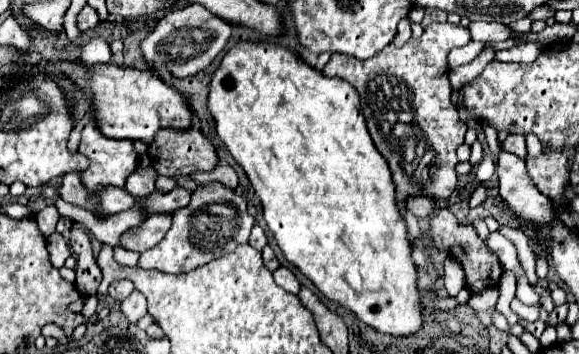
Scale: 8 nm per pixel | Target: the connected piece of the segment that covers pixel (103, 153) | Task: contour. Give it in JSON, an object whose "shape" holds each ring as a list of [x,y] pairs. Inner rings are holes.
{"shape":[[[91,117],[91,121],[83,129],[83,139],[81,139],[81,145],[79,145],[79,153],[83,153],[85,157],[91,159],[89,169],[81,173],[81,183],[85,185],[89,195],[101,193],[107,185],[125,189],[127,177],[137,169],[137,153],[133,149],[133,143],[125,141],[125,139],[103,137],[103,133],[99,131],[99,127],[95,123],[95,117]]]}

